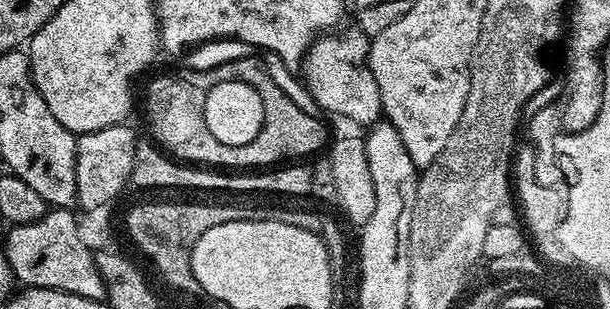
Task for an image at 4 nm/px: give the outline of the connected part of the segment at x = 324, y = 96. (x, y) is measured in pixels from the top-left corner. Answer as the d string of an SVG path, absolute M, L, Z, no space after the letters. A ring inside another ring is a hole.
M350 31L340 38L331 33L315 39L306 52L303 68L305 67L309 91L321 108L369 127L383 115L375 77L368 72L370 40L361 31Z

